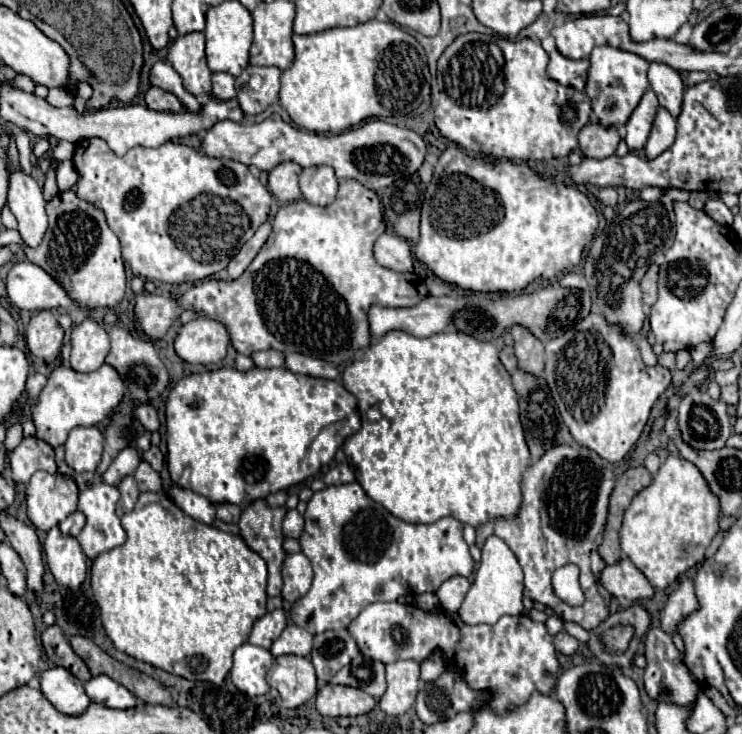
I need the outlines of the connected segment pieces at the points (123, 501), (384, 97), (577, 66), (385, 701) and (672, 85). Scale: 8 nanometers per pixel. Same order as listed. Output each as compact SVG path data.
M128 475L128 477L124 477L124 479L120 481L120 485L118 485L118 491L120 491L120 501L117 515L122 517L122 515L125 513L130 513L130 511L132 511L134 503L138 501L138 495L140 495L134 475Z
M366 21L356 27L334 27L312 35L294 35L296 59L282 71L280 105L290 119L308 131L340 133L368 117L402 117L430 101L430 71L422 45L388 21Z
M552 51L550 61L548 61L548 69L546 69L546 77L558 81L560 85L568 85L578 91L584 91L588 65L590 65L588 59L574 61L574 59L560 55L558 51Z
M396 661L386 665L386 693L378 699L386 715L400 717L416 701L420 681L420 665L416 661Z
M652 63L648 71L648 81L660 101L660 107L664 107L674 119L682 111L682 97L684 97L684 83L672 67L664 63Z

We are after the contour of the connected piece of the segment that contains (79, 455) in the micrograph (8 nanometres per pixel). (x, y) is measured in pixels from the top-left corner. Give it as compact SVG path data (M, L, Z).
M76 427L66 441L66 463L76 471L96 471L102 457L104 435L98 427Z

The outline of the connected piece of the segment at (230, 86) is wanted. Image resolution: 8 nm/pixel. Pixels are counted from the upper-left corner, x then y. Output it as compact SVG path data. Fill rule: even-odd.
M214 73L212 75L212 93L220 101L228 101L236 97L234 89L234 77L230 73Z

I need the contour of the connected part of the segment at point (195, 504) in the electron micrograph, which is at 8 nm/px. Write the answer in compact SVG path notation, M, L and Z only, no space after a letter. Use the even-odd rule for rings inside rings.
M170 487L168 495L180 509L184 509L184 513L194 517L196 521L204 521L206 525L214 523L216 507L206 497L196 495L194 491L188 491L188 489L180 489L180 487Z

